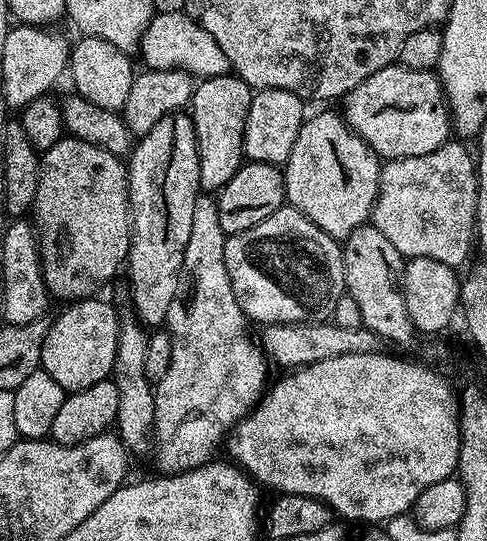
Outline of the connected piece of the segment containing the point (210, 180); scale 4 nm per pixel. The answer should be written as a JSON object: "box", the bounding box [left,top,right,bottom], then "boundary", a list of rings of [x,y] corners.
{"box":[189,73,252,192],"boundary":[[[234,73],[199,79],[195,84],[189,114],[199,150],[199,186],[204,192],[218,192],[245,162],[243,138],[252,94],[250,85]]]}

